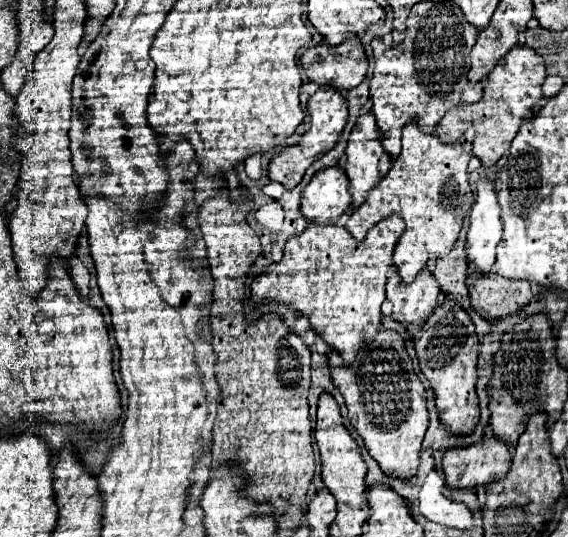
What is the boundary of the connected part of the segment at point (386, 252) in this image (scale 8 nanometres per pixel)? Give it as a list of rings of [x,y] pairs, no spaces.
[[[392,213],[390,217],[382,219],[378,225],[374,225],[364,241],[356,241],[350,231],[338,225],[322,225],[322,223],[308,223],[308,227],[300,235],[292,235],[286,241],[284,257],[278,263],[272,263],[266,273],[254,275],[252,279],[252,301],[260,303],[264,299],[278,299],[280,303],[290,305],[298,313],[306,315],[310,319],[310,325],[328,341],[330,347],[334,347],[346,365],[350,365],[358,353],[358,349],[364,347],[364,343],[372,341],[374,335],[380,329],[380,305],[386,299],[384,285],[392,267],[392,253],[398,237],[404,231],[404,221],[398,213]]]

